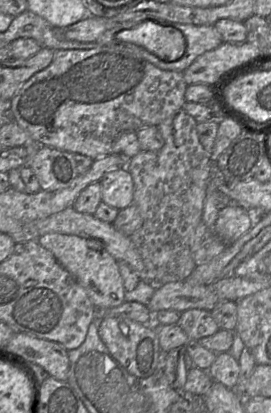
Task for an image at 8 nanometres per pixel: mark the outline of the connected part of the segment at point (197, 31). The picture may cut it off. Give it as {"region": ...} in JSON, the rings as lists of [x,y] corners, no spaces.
{"region":[[[138,17],[131,21],[122,23],[108,29],[100,38],[95,41],[98,44],[104,45],[103,47],[119,48],[120,52],[131,52],[137,57],[141,57],[154,64],[160,69],[184,72],[199,56],[205,52],[211,51],[219,47],[222,43],[222,37],[215,30],[213,25],[190,25],[164,20],[153,20],[161,23],[162,25],[171,26],[180,30],[186,40],[185,54],[177,61],[165,62],[153,55],[146,49],[132,43],[122,43],[115,40],[115,35],[123,30],[132,29],[146,17]]]}

